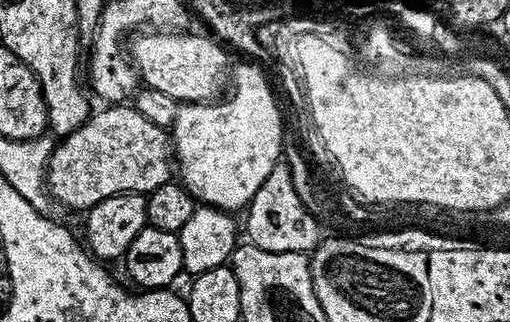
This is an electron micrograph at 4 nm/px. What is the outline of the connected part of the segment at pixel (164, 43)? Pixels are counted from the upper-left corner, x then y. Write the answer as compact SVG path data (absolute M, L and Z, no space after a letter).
M152 28L144 33L139 35L141 38L136 42L134 65L145 87L166 92L166 96L178 104L215 102L225 93L224 85L230 82L228 54L219 46L220 42L215 37L212 39L204 34L169 32L164 28Z

